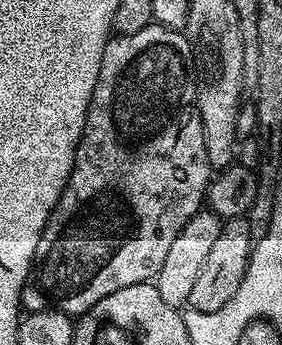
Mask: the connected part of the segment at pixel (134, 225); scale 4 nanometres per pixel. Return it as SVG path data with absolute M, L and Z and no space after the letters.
M155 23L142 27L142 31L134 31L134 35L116 35L108 40L102 55L102 67L98 71L98 83L94 83L92 98L88 104L88 114L80 142L76 148L74 167L70 171L70 179L42 231L42 239L38 239L36 259L34 262L34 281L44 288L51 304L62 313L83 315L94 303L106 299L106 295L114 295L114 291L122 291L122 287L130 287L134 283L152 281L162 267L162 261L169 254L170 243L178 238L182 227L192 216L202 209L208 192L208 182L212 180L214 170L207 161L206 147L203 145L203 131L200 117L196 112L196 83L192 67L192 52L187 36L181 30L162 27Z

